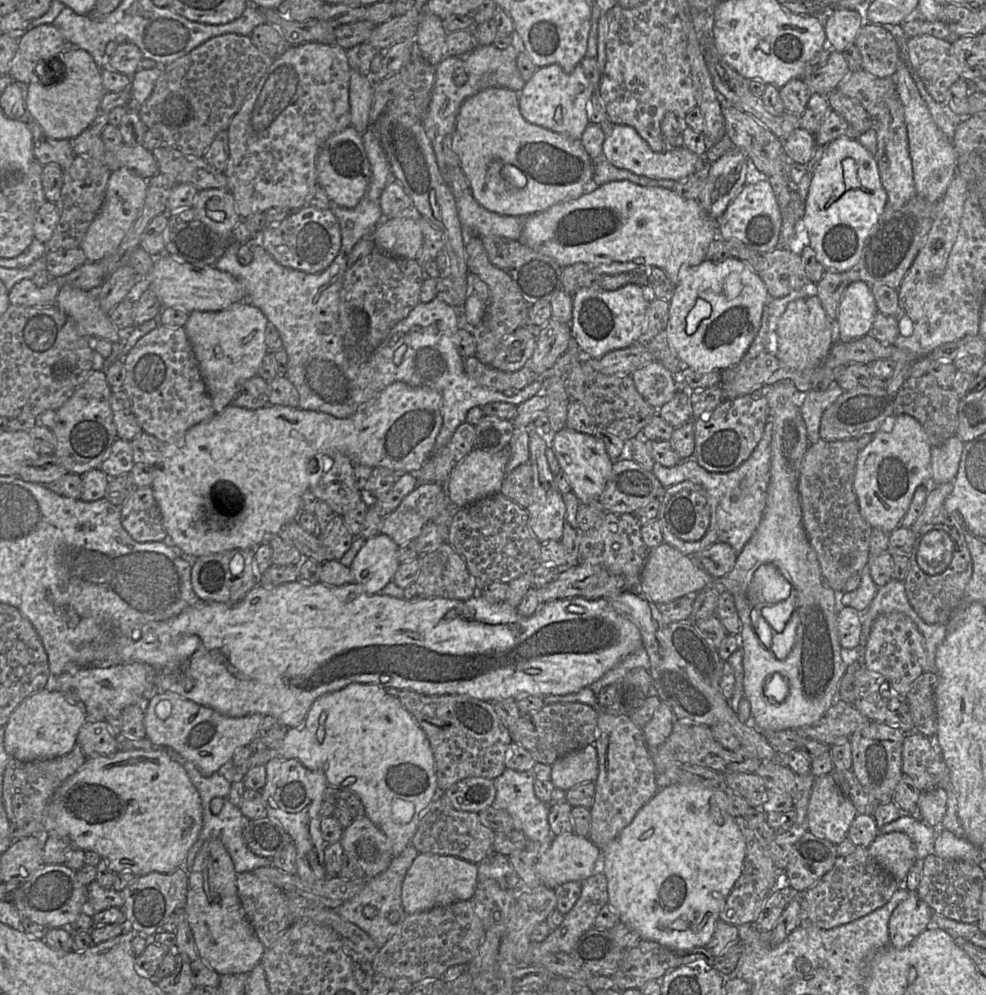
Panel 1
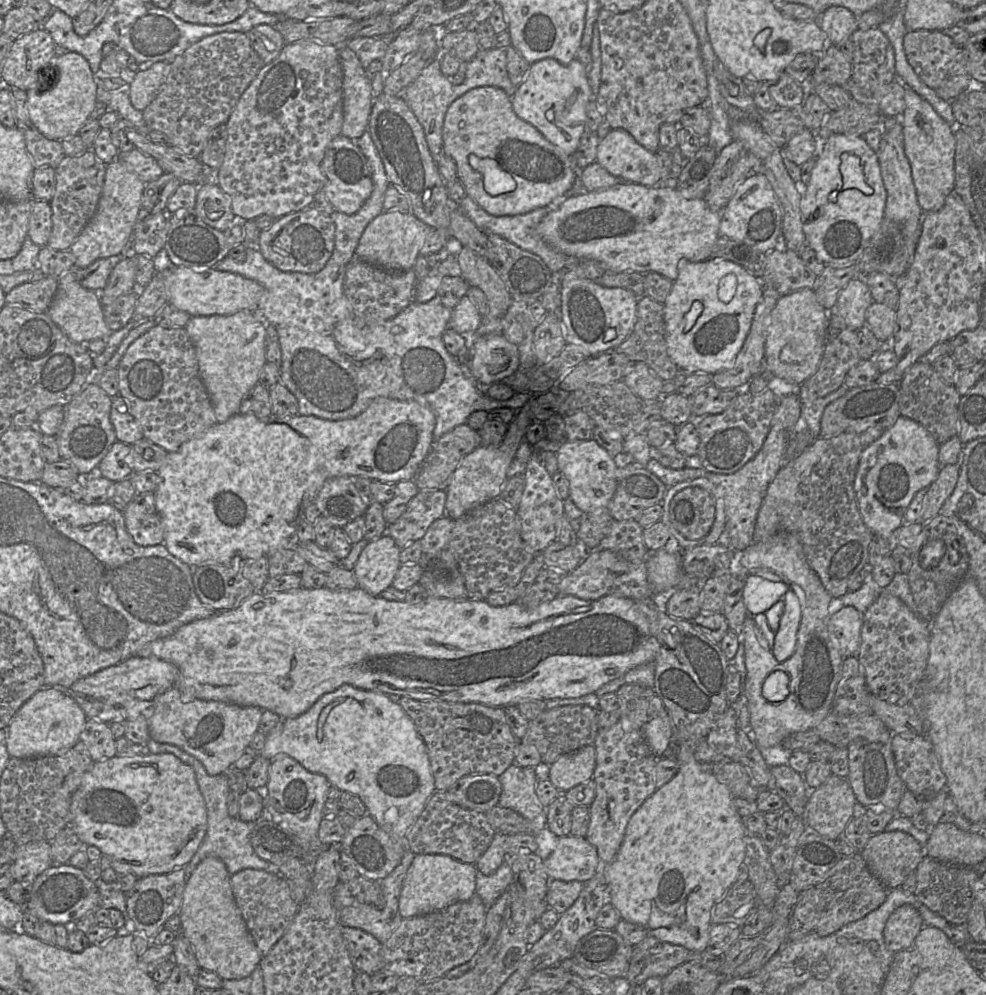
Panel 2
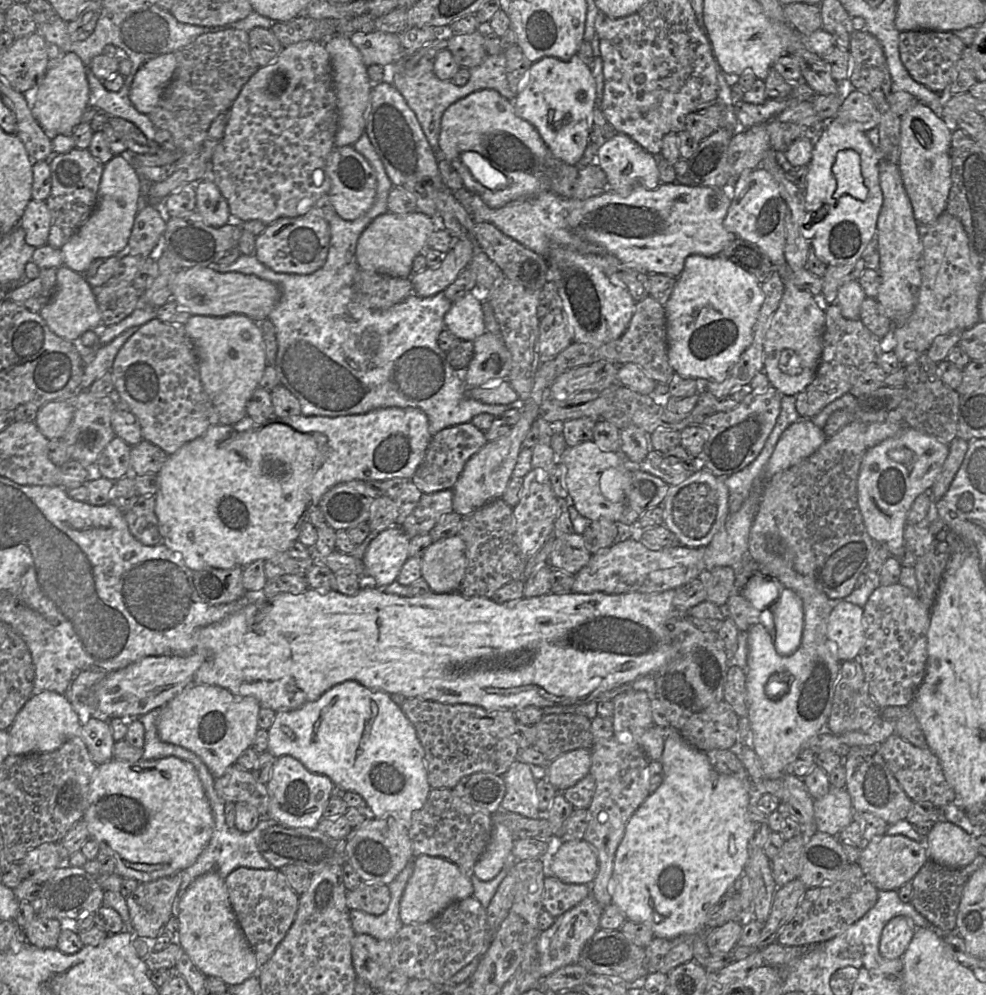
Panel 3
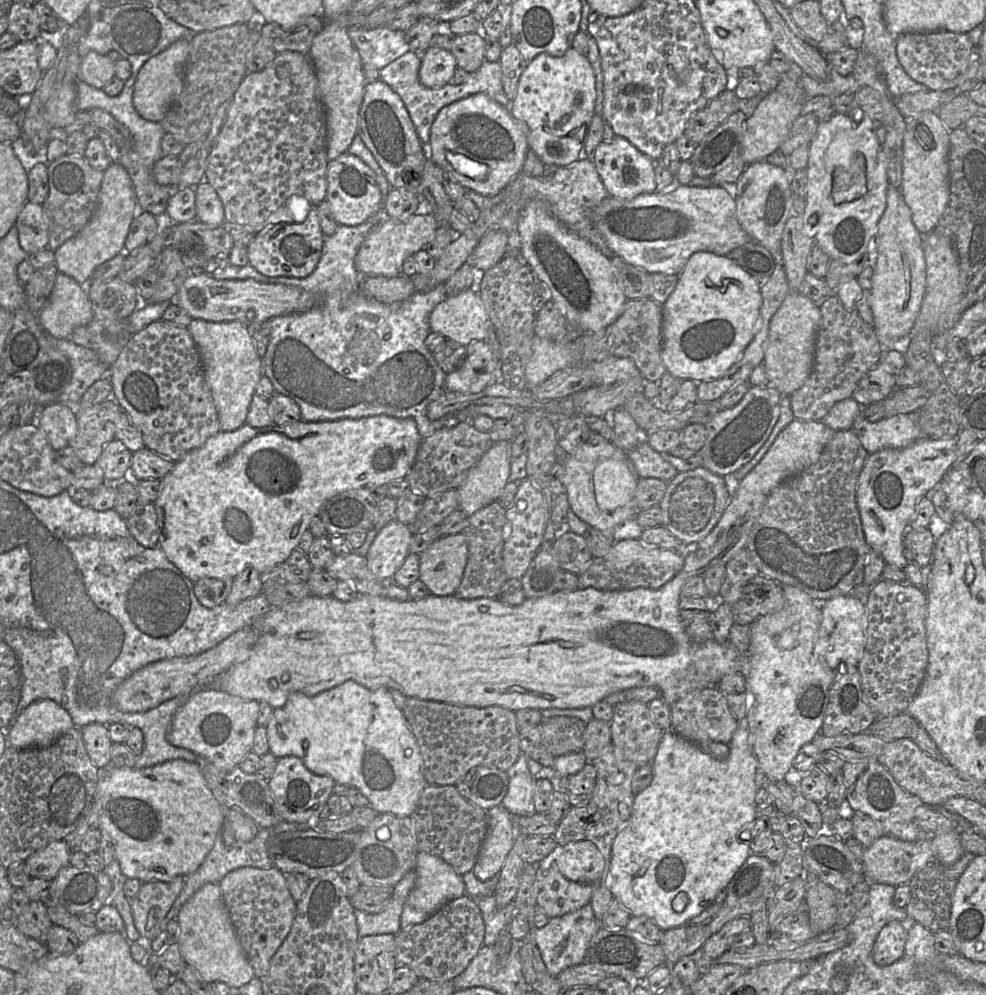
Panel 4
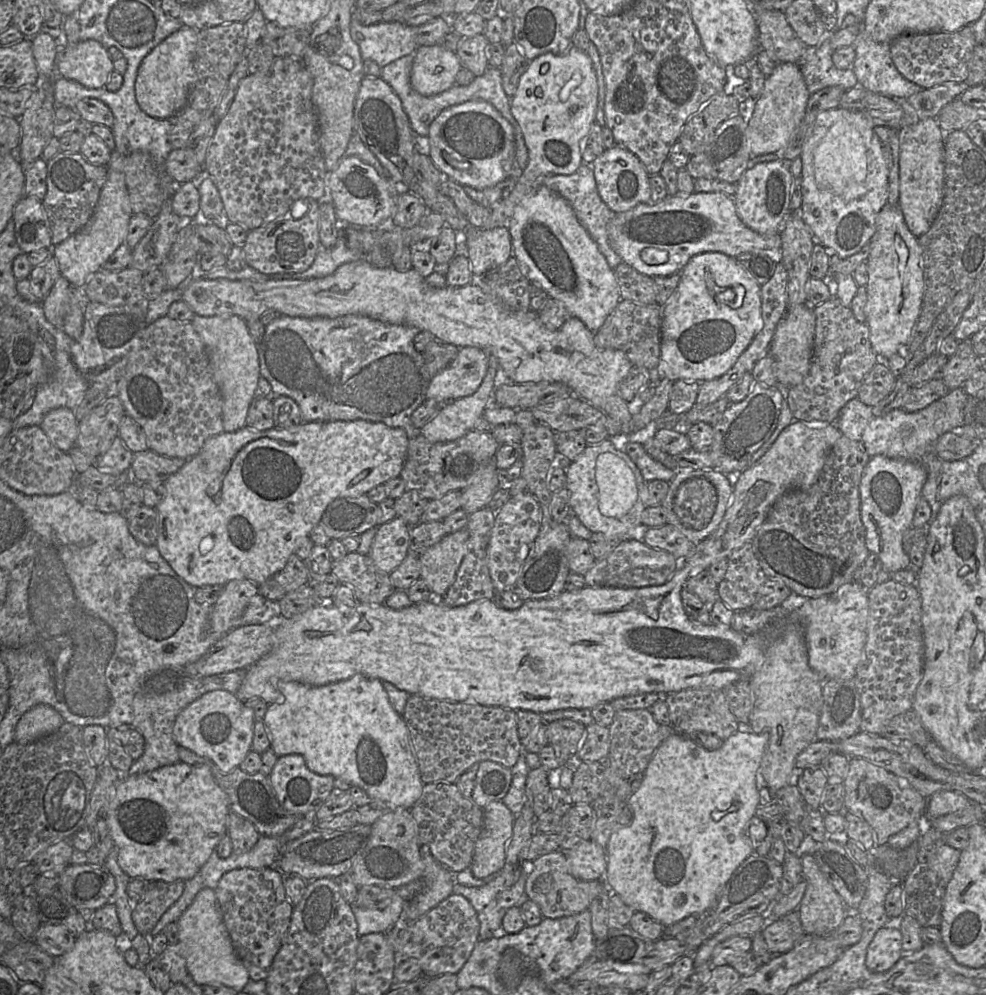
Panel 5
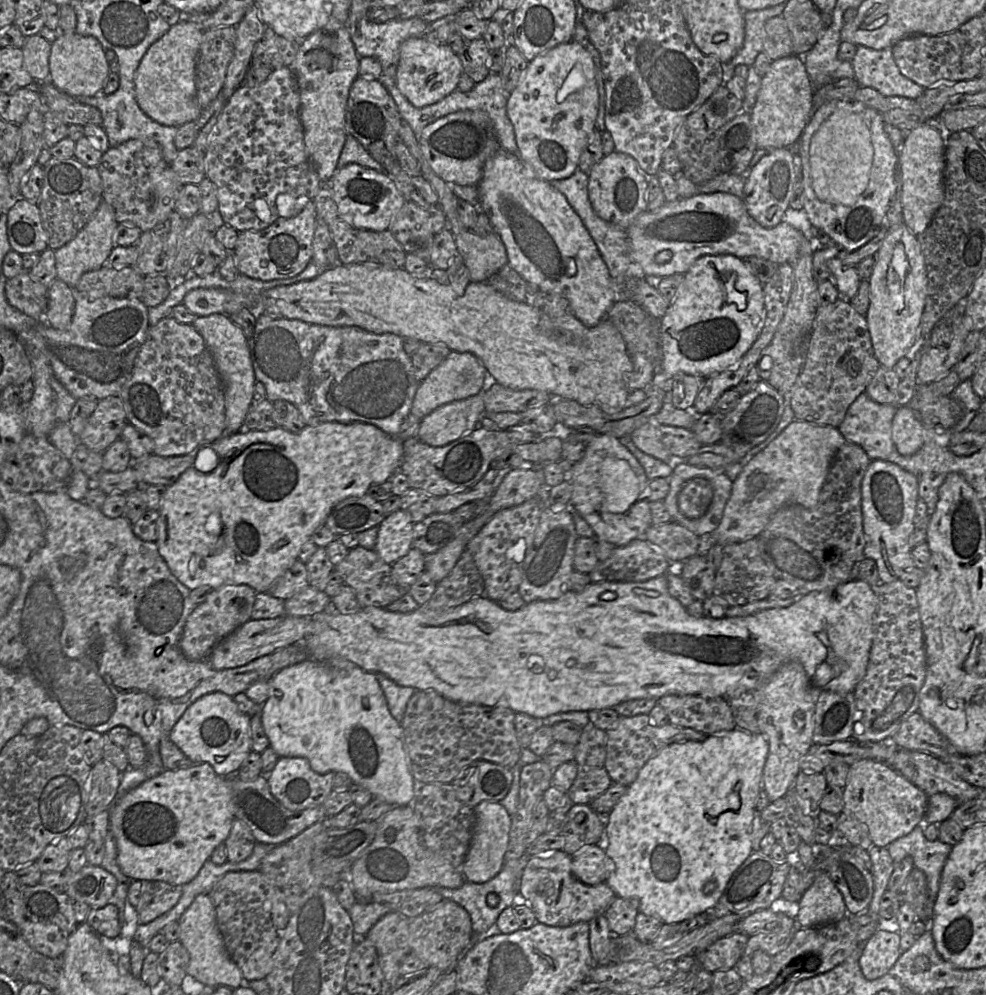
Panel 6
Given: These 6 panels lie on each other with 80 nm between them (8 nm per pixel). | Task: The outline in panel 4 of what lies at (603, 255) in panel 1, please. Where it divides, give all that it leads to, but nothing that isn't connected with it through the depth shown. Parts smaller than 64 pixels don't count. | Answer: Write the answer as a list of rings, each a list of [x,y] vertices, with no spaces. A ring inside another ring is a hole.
[[[684,185],[667,192],[642,193],[628,200],[607,195],[594,209],[593,223],[614,255],[650,275],[679,276],[695,252],[726,255],[752,241],[737,220],[734,199],[721,185]]]

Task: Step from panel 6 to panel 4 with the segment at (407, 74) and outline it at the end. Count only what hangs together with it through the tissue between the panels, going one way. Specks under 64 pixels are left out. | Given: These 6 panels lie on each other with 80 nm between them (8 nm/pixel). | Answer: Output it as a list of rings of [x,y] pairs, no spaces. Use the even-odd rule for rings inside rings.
[[[429,47],[421,54],[420,82],[432,89],[450,83],[457,68],[457,61],[450,50]]]

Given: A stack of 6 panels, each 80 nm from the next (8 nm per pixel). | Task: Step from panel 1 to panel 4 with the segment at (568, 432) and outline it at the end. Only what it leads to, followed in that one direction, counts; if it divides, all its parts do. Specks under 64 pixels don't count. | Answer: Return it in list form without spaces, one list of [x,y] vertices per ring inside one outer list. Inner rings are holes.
[[[611,441],[602,442],[599,444],[591,444],[585,442],[578,446],[572,453],[568,454],[563,467],[564,467],[564,487],[567,494],[570,509],[589,527],[601,531],[613,531],[618,525],[636,518],[638,508],[636,505],[636,498],[632,499],[625,506],[616,509],[613,512],[606,512],[599,508],[594,487],[594,470],[601,461],[606,459],[614,459],[625,462],[631,471],[632,475],[638,482],[640,476],[638,475],[633,462],[627,455],[627,452],[616,447]]]

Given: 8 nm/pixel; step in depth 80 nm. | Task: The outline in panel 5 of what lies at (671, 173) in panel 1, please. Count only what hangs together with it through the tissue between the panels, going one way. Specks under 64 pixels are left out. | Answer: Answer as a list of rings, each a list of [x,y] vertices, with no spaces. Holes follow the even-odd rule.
[[[615,144],[605,149],[591,166],[601,199],[615,213],[628,211],[640,203],[648,203],[651,195],[649,178],[640,159],[625,147]]]

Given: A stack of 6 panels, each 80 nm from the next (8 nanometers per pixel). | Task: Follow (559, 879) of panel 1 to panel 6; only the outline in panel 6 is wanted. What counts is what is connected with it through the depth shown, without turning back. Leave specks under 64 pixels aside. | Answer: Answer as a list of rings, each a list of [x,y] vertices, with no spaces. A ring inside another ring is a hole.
[[[585,845],[571,857],[572,873],[582,883],[587,885],[606,883],[609,874],[609,859],[599,845]]]

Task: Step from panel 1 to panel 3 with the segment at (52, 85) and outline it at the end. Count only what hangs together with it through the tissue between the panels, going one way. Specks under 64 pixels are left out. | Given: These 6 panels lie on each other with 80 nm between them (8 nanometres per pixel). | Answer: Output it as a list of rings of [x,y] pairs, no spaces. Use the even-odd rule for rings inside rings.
[[[61,52],[57,58],[48,62],[46,73],[36,89],[31,113],[50,138],[53,139],[57,135],[69,136],[81,123],[88,101],[87,67],[76,53]]]

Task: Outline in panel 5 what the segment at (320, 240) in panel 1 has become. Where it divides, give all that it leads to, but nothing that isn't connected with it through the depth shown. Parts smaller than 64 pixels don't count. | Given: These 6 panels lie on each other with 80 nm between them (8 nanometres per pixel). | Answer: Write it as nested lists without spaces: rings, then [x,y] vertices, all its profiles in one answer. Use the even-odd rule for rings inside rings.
[[[310,198],[304,201],[308,206],[306,214],[295,219],[290,214],[248,230],[242,246],[247,266],[266,274],[295,274],[306,271],[314,262],[320,248],[319,241],[319,202]]]

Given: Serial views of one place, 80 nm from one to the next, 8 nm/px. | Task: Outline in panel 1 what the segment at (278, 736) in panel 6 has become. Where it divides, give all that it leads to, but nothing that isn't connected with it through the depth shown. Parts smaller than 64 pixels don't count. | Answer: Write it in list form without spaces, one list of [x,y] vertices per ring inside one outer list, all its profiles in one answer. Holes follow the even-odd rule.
[[[352,683],[339,691],[320,696],[303,723],[289,728],[277,747],[252,753],[242,765],[225,765],[218,772],[229,782],[242,780],[250,768],[265,765],[273,758],[297,759],[310,770],[323,771],[330,785],[354,792],[365,808],[365,815],[389,839],[393,857],[398,856],[412,840],[422,815],[439,794],[434,755],[426,734],[399,698],[387,694],[376,684]]]

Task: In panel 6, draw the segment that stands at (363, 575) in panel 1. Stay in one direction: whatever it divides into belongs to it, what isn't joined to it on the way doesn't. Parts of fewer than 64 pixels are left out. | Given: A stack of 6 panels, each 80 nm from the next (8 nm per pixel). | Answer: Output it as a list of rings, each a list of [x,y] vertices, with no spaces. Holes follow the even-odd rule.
[[[402,509],[387,515],[379,524],[374,551],[385,563],[393,564],[408,553],[413,526],[410,513]]]

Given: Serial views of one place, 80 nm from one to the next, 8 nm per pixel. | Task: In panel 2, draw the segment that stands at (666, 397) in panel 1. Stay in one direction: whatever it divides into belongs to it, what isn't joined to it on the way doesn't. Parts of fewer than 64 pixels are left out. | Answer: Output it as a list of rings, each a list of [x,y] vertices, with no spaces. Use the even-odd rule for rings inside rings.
[[[634,362],[622,381],[640,398],[647,401],[660,401],[664,381],[647,364]]]

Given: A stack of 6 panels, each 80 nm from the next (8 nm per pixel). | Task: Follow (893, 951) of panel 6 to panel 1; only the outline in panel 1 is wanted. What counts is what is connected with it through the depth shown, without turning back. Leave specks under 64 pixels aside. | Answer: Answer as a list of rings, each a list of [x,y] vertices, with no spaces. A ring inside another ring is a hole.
[[[910,890],[907,899],[893,911],[889,923],[889,942],[903,949],[910,945],[931,922],[933,909],[920,898],[917,891]]]

